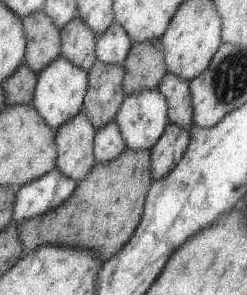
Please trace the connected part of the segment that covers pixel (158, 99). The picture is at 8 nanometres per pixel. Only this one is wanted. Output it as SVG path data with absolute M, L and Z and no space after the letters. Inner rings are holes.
M158 88L127 95L114 122L119 126L126 147L152 150L170 123L167 100Z

